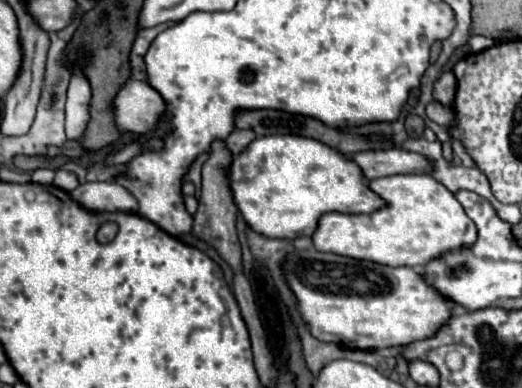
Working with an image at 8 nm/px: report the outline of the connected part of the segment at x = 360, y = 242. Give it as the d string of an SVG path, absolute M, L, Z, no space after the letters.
M391 175L369 181L369 187L385 199L385 207L369 213L369 215L343 215L343 213L327 213L319 219L319 227L313 233L315 249L345 257L355 257L363 261L375 261L379 265L427 265L431 259L441 257L447 251L465 249L475 243L477 229L475 223L467 217L463 205L457 201L455 193L451 193L445 185L435 181L431 175Z

